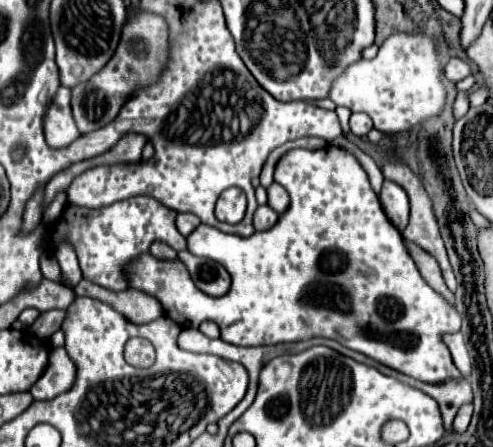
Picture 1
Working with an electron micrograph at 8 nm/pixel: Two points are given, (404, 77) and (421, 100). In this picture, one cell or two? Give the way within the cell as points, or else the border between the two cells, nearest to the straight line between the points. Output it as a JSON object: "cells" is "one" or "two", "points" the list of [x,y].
{"cells":"one","points":[[419,86]]}

